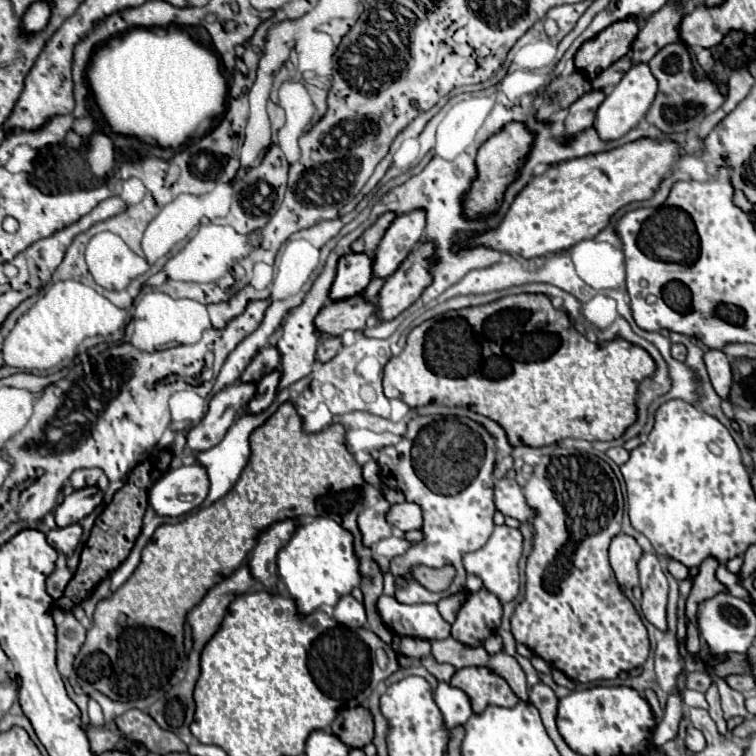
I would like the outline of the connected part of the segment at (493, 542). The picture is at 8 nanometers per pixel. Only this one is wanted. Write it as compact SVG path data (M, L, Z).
M500 525L500 527L494 527L488 543L482 549L464 555L464 567L470 569L470 573L478 575L482 579L484 587L490 589L492 593L496 593L498 599L504 603L504 601L514 599L518 593L518 559L520 559L520 553L522 553L520 531L512 529L508 525Z

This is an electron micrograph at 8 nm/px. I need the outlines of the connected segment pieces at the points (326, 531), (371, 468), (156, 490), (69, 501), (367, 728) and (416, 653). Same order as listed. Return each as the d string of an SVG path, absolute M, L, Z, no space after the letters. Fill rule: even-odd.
M316 517L300 525L278 553L278 573L286 581L288 593L300 613L312 613L322 605L334 607L342 595L348 595L360 583L352 535L328 517Z
M374 459L370 460L362 466L362 475L366 483L378 486L381 482L380 474L378 474L379 467Z
M198 461L192 465L180 465L168 471L152 485L150 507L158 515L168 515L168 517L184 515L206 499L208 487L210 487L208 473ZM184 493L192 493L196 495L196 499L192 503L178 501L178 495L184 495Z
M98 485L76 489L72 495L68 495L62 501L62 505L56 507L58 527L78 523L86 515L90 515L98 505L102 505L102 501L104 501L104 491Z
M362 705L348 711L340 711L332 723L332 731L338 733L338 737L348 747L364 747L374 737L372 713Z
M404 637L400 645L400 653L410 659L430 657L430 649L432 649L432 643L426 639L418 639L418 637Z

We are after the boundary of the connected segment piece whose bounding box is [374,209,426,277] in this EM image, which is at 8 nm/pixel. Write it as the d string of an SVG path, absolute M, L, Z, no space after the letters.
M414 209L410 213L398 215L376 249L374 277L392 275L398 269L398 265L406 259L406 255L414 249L414 245L422 241L424 227L426 227L424 209Z

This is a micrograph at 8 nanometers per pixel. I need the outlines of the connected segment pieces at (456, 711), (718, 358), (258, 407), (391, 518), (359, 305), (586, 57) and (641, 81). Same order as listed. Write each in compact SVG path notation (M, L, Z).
M438 683L438 689L434 693L434 701L442 713L442 723L446 731L452 731L454 727L464 725L470 719L470 701L466 693L460 689L450 687L448 683Z
M710 349L710 351L704 353L704 365L706 365L706 371L710 375L712 387L716 389L716 393L722 399L726 399L728 391L730 391L730 383L732 383L728 357L718 349Z
M280 369L272 371L272 373L268 373L266 377L260 379L260 383L258 383L258 393L254 395L254 399L252 399L250 405L248 405L248 411L250 411L250 413L260 413L262 409L266 409L266 407L274 401L280 379L282 379L282 371L280 371Z
M398 503L398 505L390 507L390 511L386 513L386 521L400 531L420 529L422 527L422 511L414 503Z
M362 293L340 301L330 301L316 317L320 333L342 335L346 329L366 329L366 321L376 313L376 303L368 301Z
M634 17L612 23L594 39L586 41L576 53L576 67L586 71L590 79L596 79L600 71L622 59L632 51L632 43L638 35L638 23Z
M646 63L634 65L622 77L622 81L606 95L604 103L598 107L596 121L594 121L594 127L596 127L598 135L602 139L620 139L622 135L626 135L630 129L634 129L646 117L650 105L654 103L656 93L658 93L658 79L652 75L650 67Z

